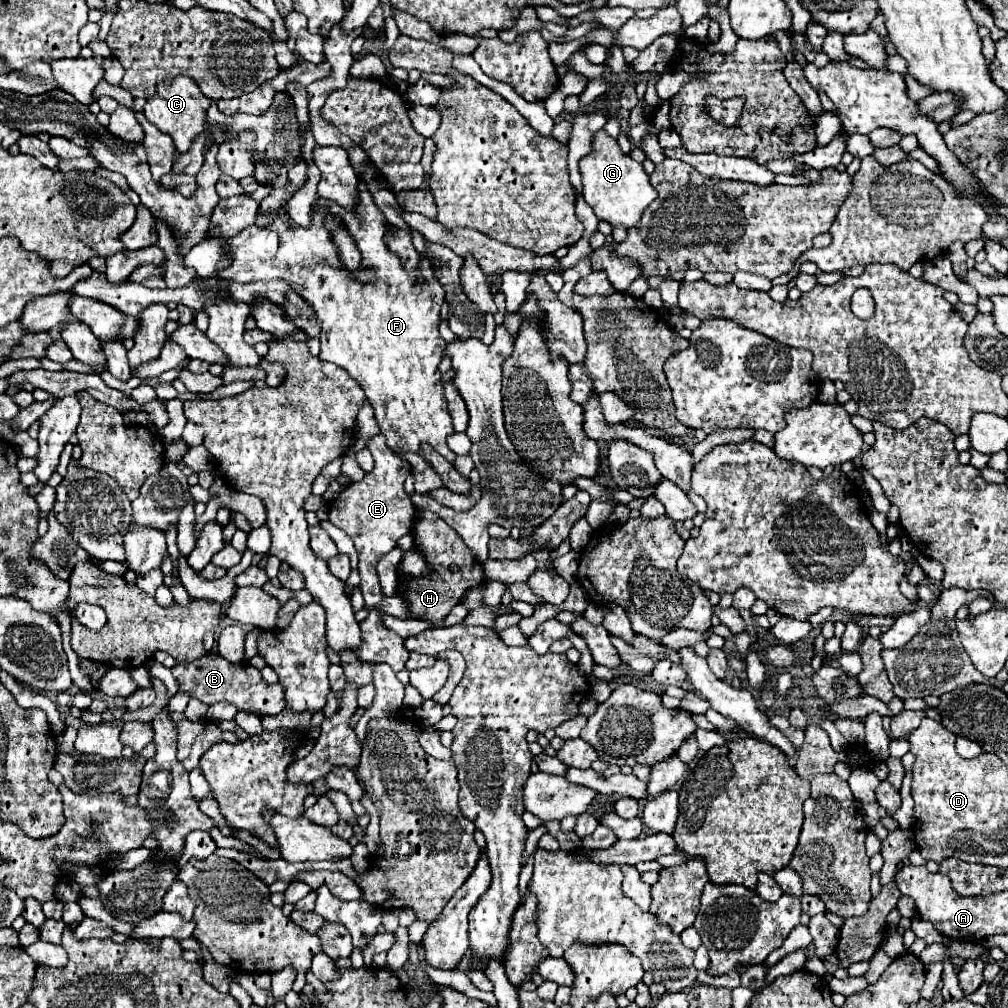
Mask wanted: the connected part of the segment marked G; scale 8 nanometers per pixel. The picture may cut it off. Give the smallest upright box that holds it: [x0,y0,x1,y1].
[579,130,657,226]

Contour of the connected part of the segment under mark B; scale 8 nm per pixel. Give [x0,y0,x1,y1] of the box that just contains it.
[173,654,285,714]

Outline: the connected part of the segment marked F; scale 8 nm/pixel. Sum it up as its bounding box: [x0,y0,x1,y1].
[183,180,455,460]

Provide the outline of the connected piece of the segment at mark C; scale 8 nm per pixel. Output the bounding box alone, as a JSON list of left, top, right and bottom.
[143,76,211,152]

